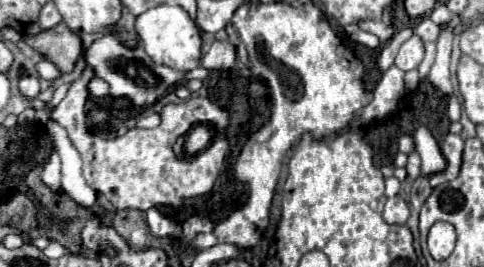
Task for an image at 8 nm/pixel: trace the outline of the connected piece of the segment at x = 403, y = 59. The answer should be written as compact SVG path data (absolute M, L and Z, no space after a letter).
M415 34L415 36L411 36L401 48L399 48L399 52L397 52L397 58L395 58L395 66L397 68L401 68L401 70L415 70L419 64L421 64L421 60L423 60L423 52L425 52L425 48L423 48L423 42L421 42L421 38Z

